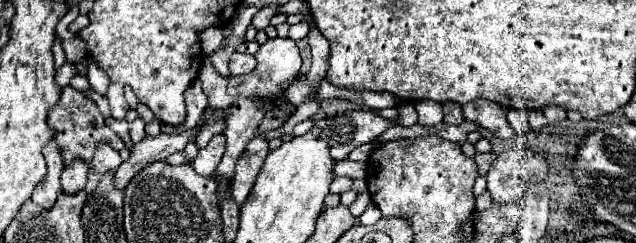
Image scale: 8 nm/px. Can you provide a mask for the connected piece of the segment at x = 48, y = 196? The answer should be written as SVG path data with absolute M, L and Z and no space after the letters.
M50 141L44 147L44 159L48 163L48 173L36 185L36 189L32 193L32 201L34 201L34 205L48 211L56 203L56 197L58 197L58 191L60 191L60 175L62 175L62 169L64 169L58 145L54 141Z

